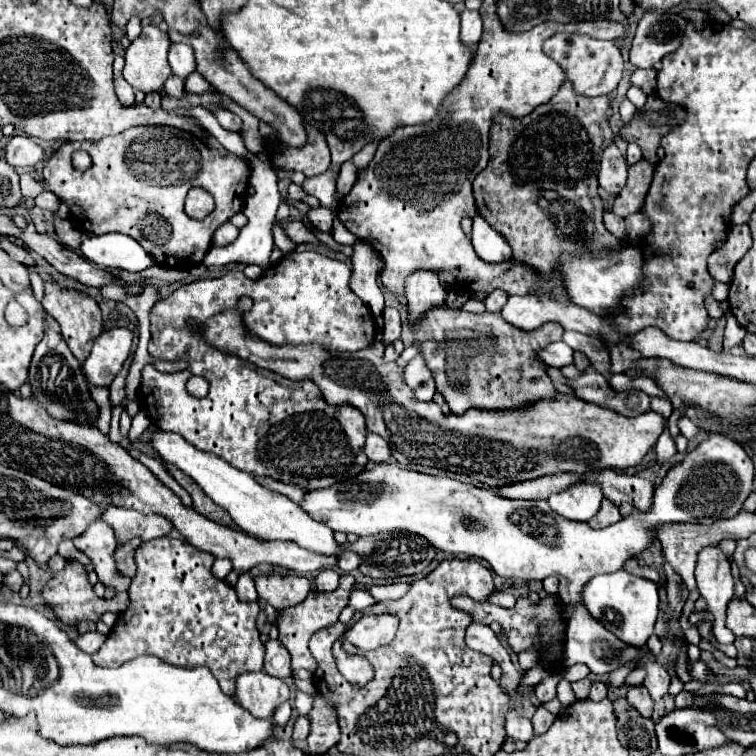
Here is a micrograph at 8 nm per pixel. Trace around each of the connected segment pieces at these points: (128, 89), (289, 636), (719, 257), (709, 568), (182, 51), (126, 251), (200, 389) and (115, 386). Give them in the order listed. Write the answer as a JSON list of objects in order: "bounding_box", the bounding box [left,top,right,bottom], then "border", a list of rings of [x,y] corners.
[{"bounding_box":[113,55,135,105],"border":[[[115,55],[115,63],[113,63],[113,81],[115,81],[115,93],[119,97],[119,101],[123,105],[133,105],[135,103],[135,93],[133,93],[133,87],[123,79],[121,75],[123,71],[123,57],[121,55]]]},{"bounding_box":[275,575,355,673],"border":[[[343,575],[341,581],[339,581],[339,587],[337,587],[335,591],[329,591],[329,593],[311,591],[311,593],[307,595],[307,599],[301,601],[299,605],[279,611],[277,621],[275,621],[275,625],[277,625],[277,629],[279,629],[279,641],[287,647],[287,651],[289,651],[289,655],[291,655],[291,665],[293,665],[295,671],[297,671],[297,669],[307,669],[307,671],[313,673],[313,671],[317,669],[317,663],[315,663],[313,655],[309,653],[309,641],[311,641],[311,637],[313,637],[319,629],[337,623],[339,613],[345,609],[347,597],[349,597],[349,593],[351,593],[353,587],[355,587],[355,577]]]},{"bounding_box":[709,225,751,283],"border":[[[731,225],[725,245],[709,257],[709,273],[715,281],[729,283],[735,263],[749,251],[751,231],[747,225]]]},{"bounding_box":[695,547,735,645],"border":[[[705,547],[699,553],[695,567],[697,589],[707,603],[707,613],[713,617],[713,635],[719,645],[731,645],[735,635],[725,625],[725,611],[733,599],[733,577],[729,559],[717,547]]]},{"bounding_box":[169,43,195,79],"border":[[[173,43],[169,49],[169,65],[171,65],[175,77],[187,79],[195,71],[193,49],[185,43]]]},{"bounding_box":[81,233,153,271],"border":[[[81,233],[81,253],[85,259],[107,269],[125,269],[125,271],[143,271],[153,265],[153,257],[145,249],[121,233],[105,233],[99,237],[89,237]]]},{"bounding_box":[187,377,209,397],"border":[[[191,377],[187,381],[187,391],[193,393],[195,397],[205,397],[207,389],[209,389],[209,383],[203,377]]]},{"bounding_box":[109,353,135,405],"border":[[[131,353],[123,365],[123,369],[117,373],[117,377],[113,379],[113,383],[109,385],[109,397],[111,397],[111,403],[113,405],[119,405],[119,403],[125,403],[127,399],[127,393],[125,393],[125,381],[127,381],[127,373],[129,373],[129,367],[135,359],[135,353]]]}]

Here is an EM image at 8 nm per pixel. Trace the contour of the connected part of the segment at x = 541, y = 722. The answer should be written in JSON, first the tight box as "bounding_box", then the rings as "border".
{"bounding_box":[532,706,556,736],"border":[[[539,706],[536,710],[535,715],[532,718],[534,736],[541,735],[545,733],[552,725],[556,717],[547,711],[543,706]]]}

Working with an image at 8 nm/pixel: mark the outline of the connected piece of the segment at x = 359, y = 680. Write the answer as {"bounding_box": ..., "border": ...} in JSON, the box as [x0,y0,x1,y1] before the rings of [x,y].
{"bounding_box":[332,642,373,685],"border":[[[342,642],[334,643],[332,653],[338,670],[353,685],[365,685],[373,677],[373,667],[369,665],[369,661],[365,661],[363,656],[346,653]]]}

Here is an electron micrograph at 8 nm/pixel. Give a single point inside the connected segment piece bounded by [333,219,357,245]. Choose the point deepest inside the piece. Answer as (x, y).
(340, 235)

